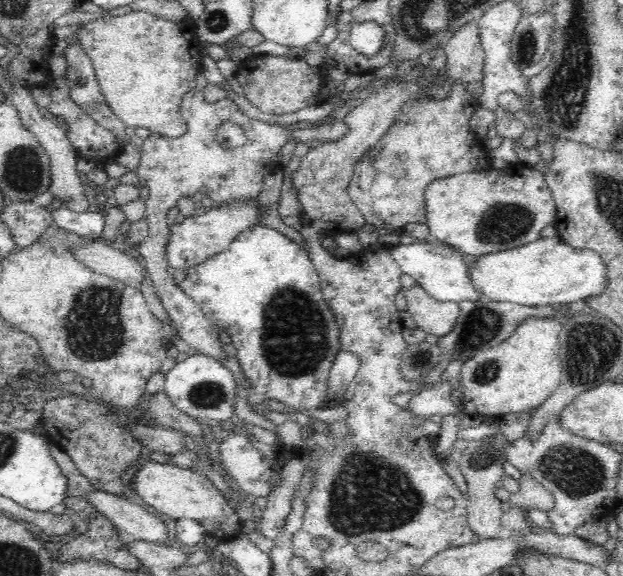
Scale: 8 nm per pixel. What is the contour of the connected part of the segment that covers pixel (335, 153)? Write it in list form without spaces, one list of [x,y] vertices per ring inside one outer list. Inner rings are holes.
[[[401,76],[389,80],[375,89],[362,103],[352,108],[343,118],[349,131],[337,141],[324,142],[310,150],[301,158],[299,167],[293,172],[292,182],[297,191],[297,199],[303,206],[303,224],[317,228],[328,236],[340,232],[358,231],[367,224],[359,208],[352,202],[348,189],[352,180],[355,164],[371,149],[395,124],[401,108],[422,90],[417,80],[406,82]]]

